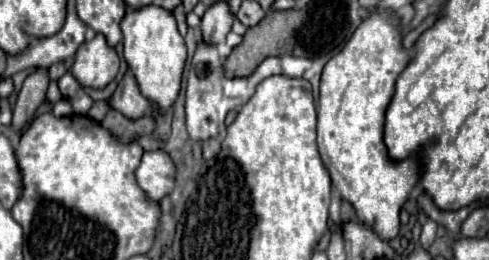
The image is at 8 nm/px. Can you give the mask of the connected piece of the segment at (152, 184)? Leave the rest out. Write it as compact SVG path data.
M146 150L136 168L136 182L148 200L158 202L174 188L174 174L176 168L164 150Z

